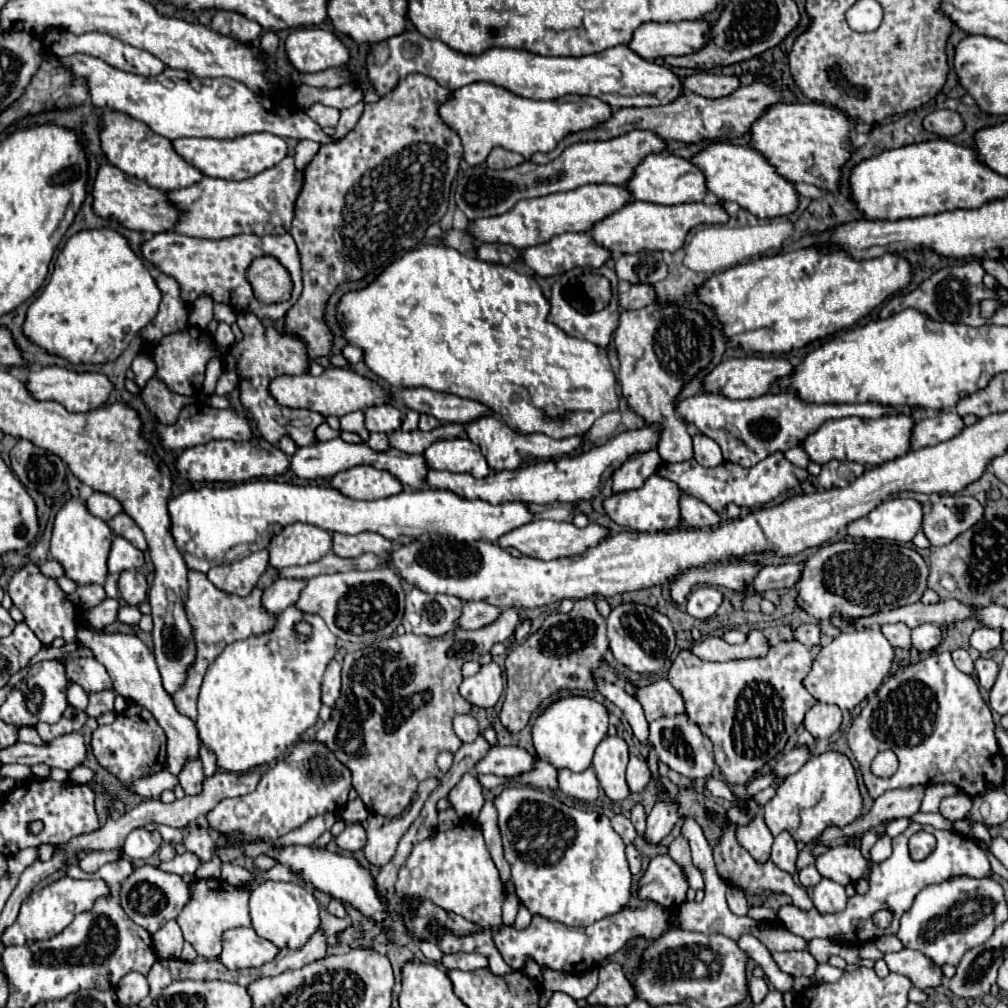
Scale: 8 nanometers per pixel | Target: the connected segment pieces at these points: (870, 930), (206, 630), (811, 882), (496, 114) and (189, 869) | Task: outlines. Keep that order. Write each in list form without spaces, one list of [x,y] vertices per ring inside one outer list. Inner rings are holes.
[[[910,823],[910,827],[892,839],[892,855],[882,861],[882,863],[874,863],[872,871],[870,871],[870,891],[866,895],[854,895],[848,899],[848,905],[844,911],[840,913],[820,913],[818,909],[810,909],[810,911],[802,911],[796,905],[782,905],[778,909],[778,917],[776,923],[786,927],[790,933],[804,937],[806,941],[810,939],[830,939],[836,943],[848,943],[854,947],[862,947],[868,941],[874,941],[876,937],[882,935],[890,935],[898,931],[898,923],[904,911],[910,909],[914,897],[918,895],[918,891],[922,891],[928,885],[936,885],[936,883],[944,883],[952,877],[974,877],[974,879],[984,879],[984,877],[992,877],[992,867],[988,861],[988,853],[970,837],[964,837],[956,831],[938,831],[930,825],[918,825],[918,823]],[[918,829],[924,829],[928,833],[932,833],[938,841],[936,849],[922,861],[914,861],[908,853],[908,839],[912,837],[912,833],[916,833]],[[878,911],[890,911],[892,923],[888,929],[880,929],[874,923],[874,913]]]
[[[198,571],[188,573],[188,583],[190,583],[190,591],[188,591],[188,601],[186,601],[184,609],[186,609],[188,621],[194,629],[196,659],[188,667],[186,683],[174,693],[174,705],[182,715],[186,715],[194,721],[196,719],[196,699],[198,699],[198,691],[200,691],[206,667],[224,651],[226,645],[230,645],[234,641],[240,641],[240,639],[248,639],[252,635],[270,633],[276,625],[276,615],[268,613],[262,607],[262,593],[264,591],[260,587],[256,587],[248,597],[226,595],[224,591],[218,591],[208,581],[208,577],[204,573],[198,573]]]
[[[806,865],[804,869],[800,869],[800,871],[798,871],[798,877],[800,877],[800,883],[802,883],[806,889],[812,889],[812,887],[822,879],[822,875],[816,871],[814,865]]]
[[[472,83],[456,89],[452,99],[440,107],[440,115],[460,133],[464,161],[468,165],[480,165],[486,161],[492,147],[504,147],[524,155],[526,159],[530,159],[536,151],[550,153],[564,137],[606,123],[612,117],[612,107],[596,97],[582,95],[566,95],[554,101],[534,101],[494,83]]]
[[[190,853],[176,855],[172,861],[168,861],[168,863],[160,863],[160,867],[162,867],[164,871],[178,873],[178,875],[184,875],[184,873],[194,873],[198,865],[200,865],[200,863],[198,863],[198,859],[194,859],[194,855],[190,855]]]

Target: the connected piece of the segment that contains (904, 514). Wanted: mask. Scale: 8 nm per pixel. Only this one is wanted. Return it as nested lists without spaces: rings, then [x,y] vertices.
[[[888,499],[880,503],[868,517],[856,519],[848,525],[850,537],[860,539],[888,539],[912,541],[922,527],[922,505],[914,499]]]

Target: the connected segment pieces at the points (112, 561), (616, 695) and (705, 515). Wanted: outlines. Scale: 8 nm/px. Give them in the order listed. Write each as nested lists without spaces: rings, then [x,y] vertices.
[[[114,537],[112,551],[108,557],[108,573],[122,573],[128,569],[138,569],[144,565],[144,555],[124,537]]]
[[[594,675],[594,683],[596,683],[598,691],[600,691],[608,701],[614,701],[614,705],[622,709],[622,713],[624,713],[626,721],[630,723],[634,735],[636,735],[636,737],[640,739],[640,743],[646,745],[646,749],[650,751],[650,745],[646,743],[646,735],[648,735],[646,727],[648,727],[648,723],[646,723],[646,719],[644,719],[642,705],[640,705],[632,695],[628,695],[622,687],[618,687],[618,685],[614,685],[614,683],[608,683],[608,681],[604,681],[604,679],[598,677],[598,675]]]
[[[684,495],[680,507],[682,507],[682,519],[690,527],[714,527],[720,523],[720,515],[714,513],[704,501],[692,495]]]

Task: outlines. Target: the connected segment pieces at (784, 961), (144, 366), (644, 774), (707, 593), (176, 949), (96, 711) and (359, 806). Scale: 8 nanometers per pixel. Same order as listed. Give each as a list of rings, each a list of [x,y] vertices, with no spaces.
[[[786,951],[786,953],[772,953],[776,965],[780,971],[792,975],[792,977],[812,977],[816,971],[818,961],[808,951]]]
[[[144,351],[138,353],[138,357],[132,361],[132,371],[134,371],[134,383],[144,389],[146,383],[154,377],[154,363],[150,363],[150,355],[146,355]]]
[[[630,757],[630,763],[628,763],[628,771],[626,771],[626,781],[628,781],[628,787],[632,793],[642,793],[644,787],[650,783],[652,779],[652,773],[650,773],[650,767],[646,763],[646,759],[640,759],[640,757]]]
[[[696,587],[688,597],[688,615],[708,619],[716,615],[724,601],[724,593],[716,587]]]
[[[168,921],[162,929],[158,929],[152,935],[152,943],[154,943],[154,951],[160,959],[178,959],[182,953],[182,945],[184,945],[178,923]]]
[[[112,689],[90,693],[90,703],[86,707],[86,713],[90,717],[100,717],[102,713],[114,711],[114,699],[116,699],[116,693]]]
[[[360,799],[348,801],[342,811],[344,823],[362,823],[362,821],[366,821],[366,817],[368,817],[368,809]]]

